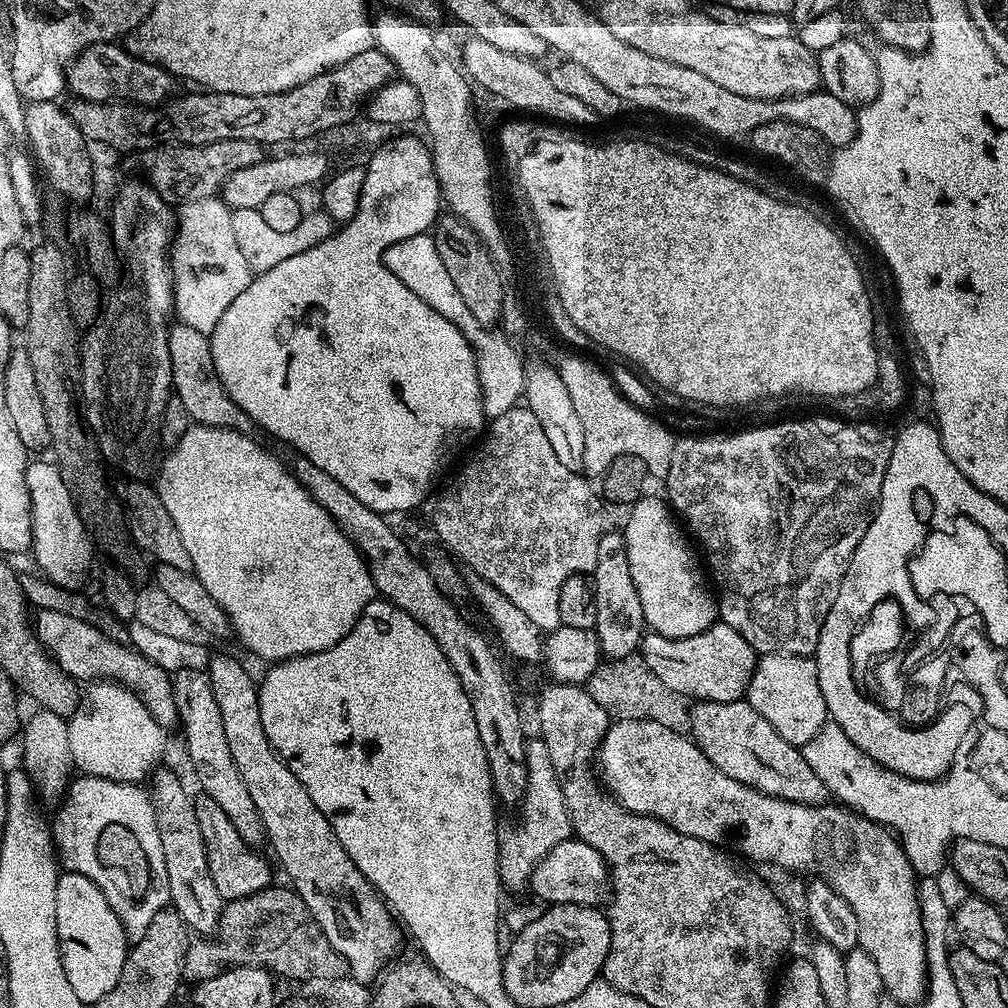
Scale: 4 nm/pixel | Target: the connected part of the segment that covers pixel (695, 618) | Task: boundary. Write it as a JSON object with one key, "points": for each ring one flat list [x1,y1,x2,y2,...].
{"points":[[648,494,627,509,628,521,622,525,626,542,626,556,630,558,630,574,634,578,638,598,642,598,645,625,651,631,662,634,666,638,690,638,694,634,702,634,702,630,717,623,718,600,706,579,706,572,701,561,698,556,698,561,696,561,696,556,692,553,693,545,690,543,681,521,677,519,673,509,661,497,660,500,658,497]]}

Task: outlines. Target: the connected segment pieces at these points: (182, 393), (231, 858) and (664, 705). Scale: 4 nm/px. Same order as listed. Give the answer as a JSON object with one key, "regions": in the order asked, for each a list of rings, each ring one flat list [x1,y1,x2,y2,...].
{"regions":[[[176,322,170,328,170,347,174,388,193,421,206,426,237,428,240,432,251,433,254,428,252,420,231,397,220,380,211,339,205,333,194,330,194,326]],[[203,794,197,795,194,803,198,826,202,829,202,842,206,842,206,862,210,862,210,876,214,878,214,886,218,886,218,894,222,894,222,898,227,902,258,894,264,888,269,887,273,883,271,866,256,853,259,851,253,845,248,844,242,838,242,834,238,834,238,830,234,830,234,825,230,822,228,815,222,811,222,806,218,806,214,798]],[[638,654,627,656,622,661,611,661,609,665,601,665,588,679,586,687,600,706,619,719,648,720,680,735,691,733,690,704,687,697,670,690,664,682,659,681,658,676]]]}

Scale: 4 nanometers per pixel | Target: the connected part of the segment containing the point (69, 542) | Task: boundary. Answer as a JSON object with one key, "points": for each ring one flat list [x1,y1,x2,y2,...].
{"points":[[36,458,31,461,28,465,28,469,24,471,26,474,26,486,30,490,30,506,32,507,32,547,30,549,30,556,33,556,36,559,36,564,41,568,42,571,45,572,46,575,49,576,50,579,53,580,56,584,51,584,48,580,43,580,40,576,26,576,26,574,20,576,20,585,22,586,22,590,24,591,24,599,28,601,29,605,33,609,39,610,45,608,46,610,58,610,58,614,70,614,70,618,82,618,83,620,91,621,92,617,92,604,87,600,86,597,83,596,80,592,72,592,68,593,64,588,76,588,80,583,84,580,84,575,87,574,88,571,92,568,92,552,94,553,94,545,92,542,91,536,88,535,88,531,86,530,86,526,82,522,82,518,78,514,78,510,74,506,74,498,70,494,70,490,66,490,66,482,62,482,62,474,60,473,60,468,56,463,54,463,51,459,48,460,40,460,44,458]]}

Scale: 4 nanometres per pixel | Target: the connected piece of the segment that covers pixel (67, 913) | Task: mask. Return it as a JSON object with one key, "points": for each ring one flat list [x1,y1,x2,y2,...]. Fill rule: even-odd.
{"points":[[67,870,60,872,58,886,54,890,54,918,66,978,74,994,82,998,85,1006,91,1006,102,998,102,994,110,994,110,990,114,990,122,974,130,947,128,931,118,914,114,914,110,902,106,902,106,894,102,894,90,878,82,878,82,874]]}

